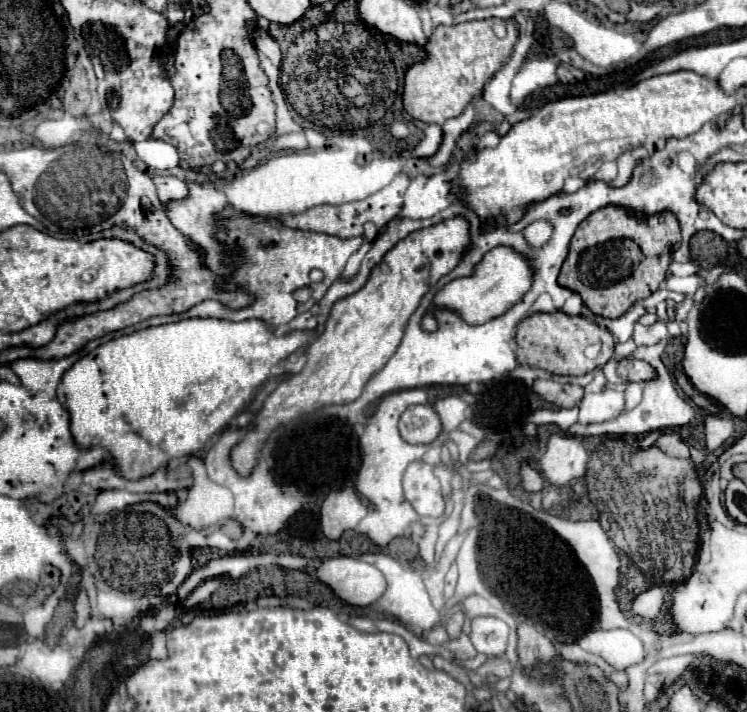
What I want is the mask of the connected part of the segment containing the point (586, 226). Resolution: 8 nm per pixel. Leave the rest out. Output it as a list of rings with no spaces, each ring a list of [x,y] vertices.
[[[604,206],[592,212],[576,230],[568,258],[558,276],[560,286],[580,294],[598,316],[618,318],[636,300],[648,298],[666,278],[672,254],[680,248],[680,226],[668,210],[652,216],[634,214],[622,206]]]

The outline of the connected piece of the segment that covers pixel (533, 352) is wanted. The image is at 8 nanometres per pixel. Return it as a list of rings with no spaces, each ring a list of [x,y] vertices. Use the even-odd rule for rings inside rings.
[[[564,312],[532,314],[532,316],[524,318],[518,324],[516,344],[518,344],[518,348],[516,348],[518,364],[542,368],[552,374],[570,374],[570,376],[580,376],[594,368],[600,368],[614,354],[614,336],[606,328],[600,328],[598,324],[590,322],[584,316],[568,316]],[[596,342],[600,342],[602,346],[600,346],[598,356],[592,360],[584,354],[584,350]]]

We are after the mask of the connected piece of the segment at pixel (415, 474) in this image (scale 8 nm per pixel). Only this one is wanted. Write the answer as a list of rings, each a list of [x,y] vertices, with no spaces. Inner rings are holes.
[[[422,460],[412,462],[404,474],[404,496],[422,516],[442,516],[446,502],[434,468]]]

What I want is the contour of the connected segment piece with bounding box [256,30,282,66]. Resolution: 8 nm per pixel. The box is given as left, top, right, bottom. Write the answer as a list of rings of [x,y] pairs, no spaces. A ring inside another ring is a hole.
[[[266,30],[260,32],[260,36],[258,36],[258,40],[256,40],[256,48],[258,48],[262,54],[266,54],[266,56],[272,60],[272,64],[280,66],[280,58],[282,58],[280,48],[278,48],[278,44],[272,40],[272,36],[268,36]]]

